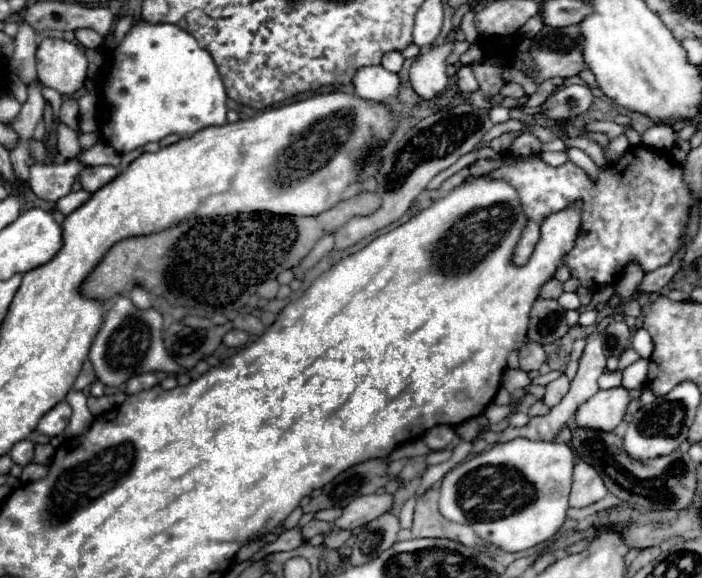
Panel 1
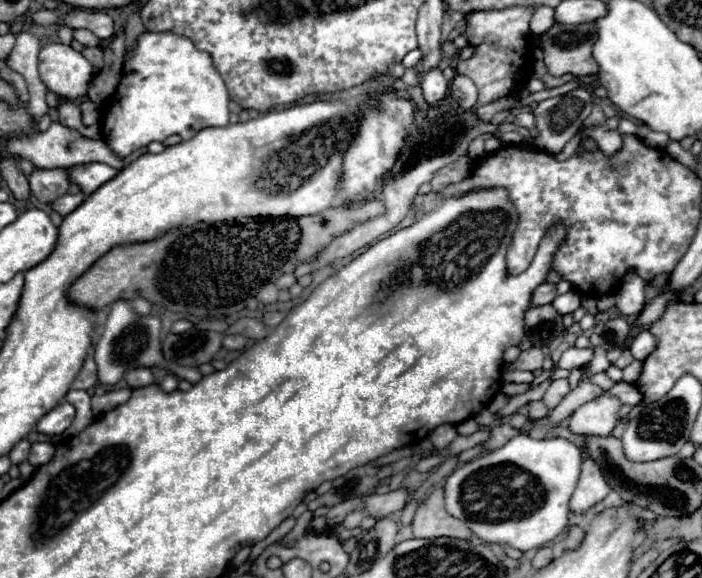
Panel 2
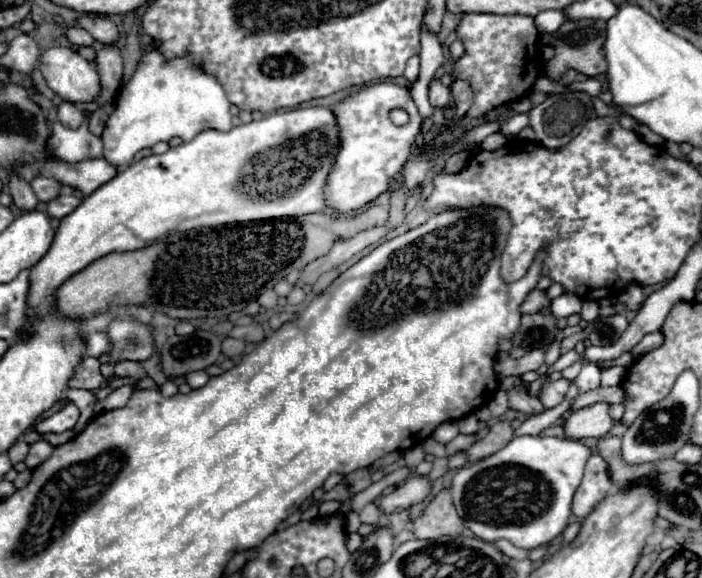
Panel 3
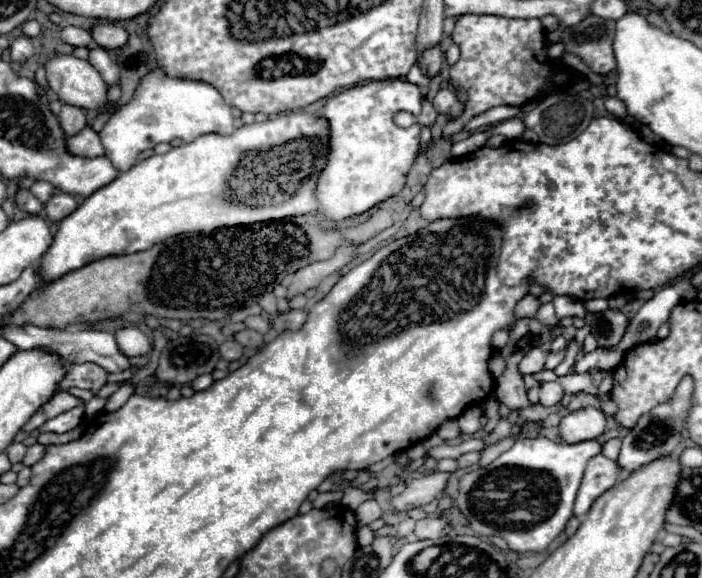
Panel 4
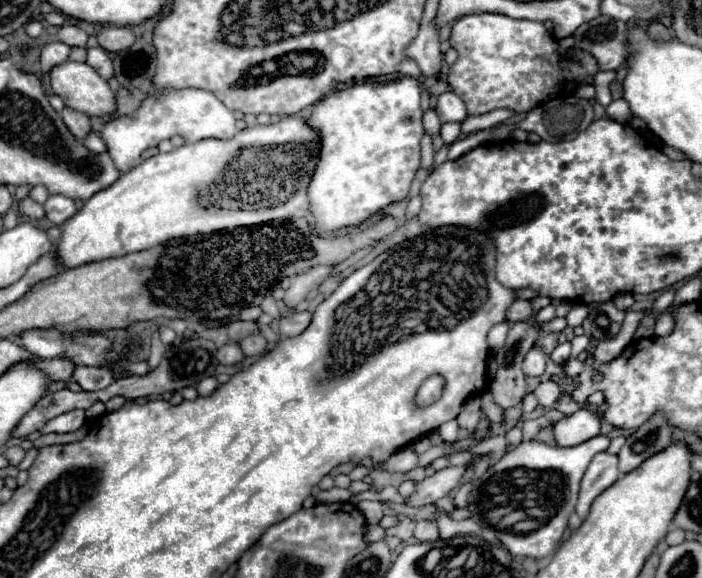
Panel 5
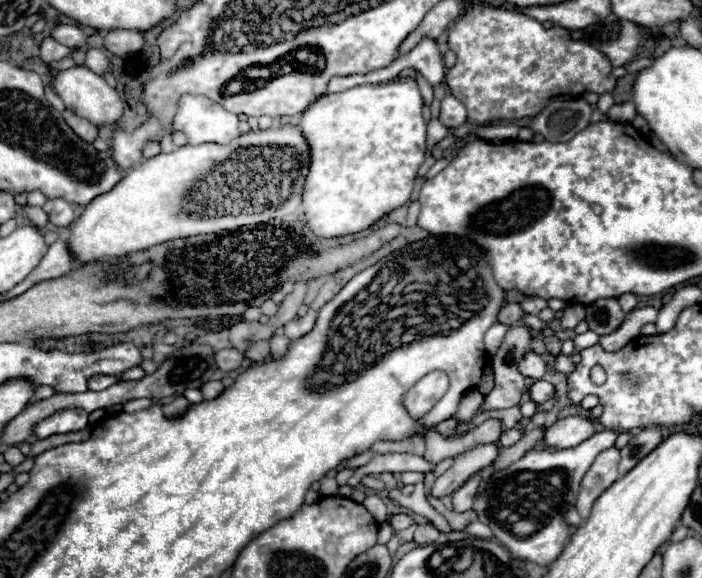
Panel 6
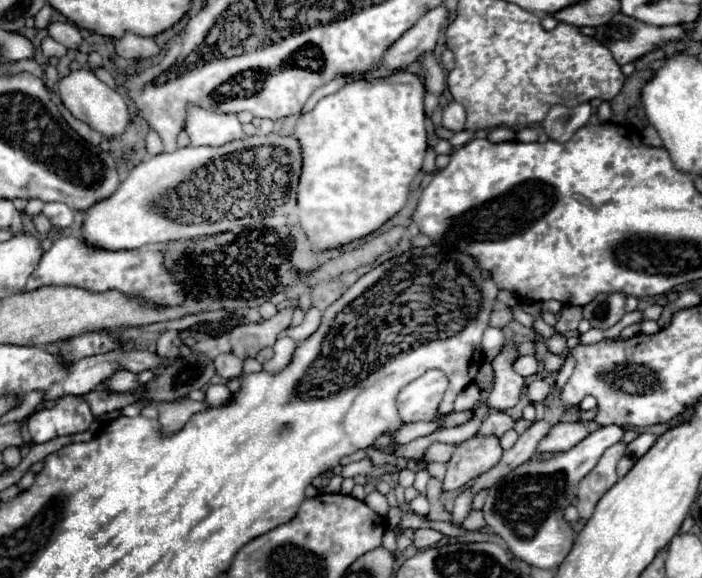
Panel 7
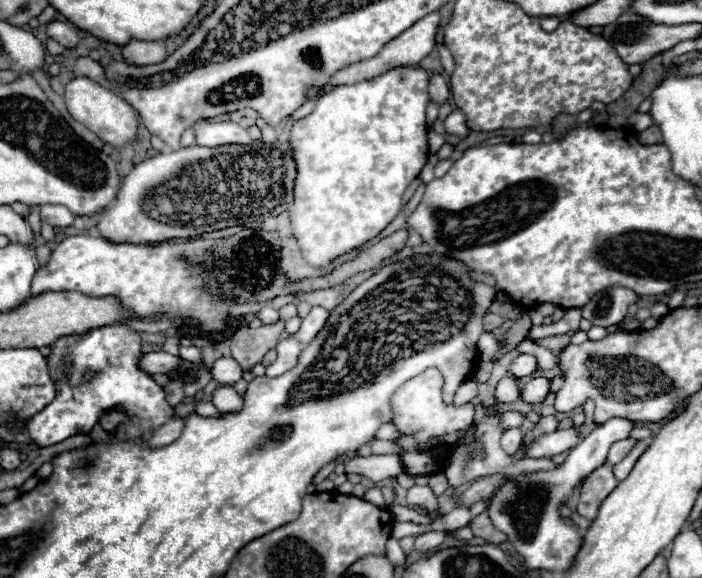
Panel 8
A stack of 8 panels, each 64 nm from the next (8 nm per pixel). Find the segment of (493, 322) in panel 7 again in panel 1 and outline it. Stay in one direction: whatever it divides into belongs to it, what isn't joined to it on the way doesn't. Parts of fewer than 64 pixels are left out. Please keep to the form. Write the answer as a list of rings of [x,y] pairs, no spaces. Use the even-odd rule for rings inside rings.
[[[548,280],[542,288],[540,288],[540,292],[538,292],[538,298],[558,298],[562,294],[562,282],[558,282],[558,280]]]

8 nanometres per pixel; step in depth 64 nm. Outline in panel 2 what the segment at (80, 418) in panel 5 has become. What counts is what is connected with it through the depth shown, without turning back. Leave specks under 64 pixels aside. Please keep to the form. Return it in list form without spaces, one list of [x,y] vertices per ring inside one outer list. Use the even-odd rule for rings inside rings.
[[[62,402],[54,410],[50,410],[44,418],[40,418],[40,422],[36,424],[36,430],[48,436],[62,434],[72,424],[74,416],[76,416],[76,408],[68,402]]]

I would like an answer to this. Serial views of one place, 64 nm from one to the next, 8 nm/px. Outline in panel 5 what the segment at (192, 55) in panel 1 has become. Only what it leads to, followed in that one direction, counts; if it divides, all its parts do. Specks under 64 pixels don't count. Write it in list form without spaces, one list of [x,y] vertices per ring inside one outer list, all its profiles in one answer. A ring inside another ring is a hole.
[[[186,88],[186,90],[162,90],[160,96],[150,94],[142,106],[130,116],[130,118],[114,118],[108,122],[106,130],[104,130],[104,142],[108,146],[108,154],[114,160],[114,166],[120,168],[128,168],[132,170],[134,164],[140,162],[140,154],[150,148],[150,146],[158,146],[158,142],[172,138],[174,134],[180,134],[186,142],[200,142],[206,138],[218,138],[218,140],[230,140],[236,134],[236,118],[234,114],[210,92],[204,90],[194,90],[194,88]]]

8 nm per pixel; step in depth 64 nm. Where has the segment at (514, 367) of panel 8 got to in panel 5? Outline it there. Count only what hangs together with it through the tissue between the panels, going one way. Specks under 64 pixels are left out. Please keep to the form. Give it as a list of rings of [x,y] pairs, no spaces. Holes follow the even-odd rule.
[[[532,348],[528,352],[528,356],[524,358],[522,370],[524,370],[526,376],[542,376],[544,370],[546,370],[546,354],[538,348]]]

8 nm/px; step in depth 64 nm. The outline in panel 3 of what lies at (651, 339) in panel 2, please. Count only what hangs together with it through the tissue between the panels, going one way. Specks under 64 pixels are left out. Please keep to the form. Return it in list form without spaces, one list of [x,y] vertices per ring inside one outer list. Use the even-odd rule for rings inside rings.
[[[654,332],[654,334],[648,334],[648,336],[644,336],[638,344],[636,344],[636,348],[632,350],[632,356],[640,356],[640,354],[644,354],[644,352],[648,352],[648,350],[654,350],[654,348],[658,348],[660,344],[662,344],[662,340],[664,340],[664,336],[662,336],[662,332]]]

